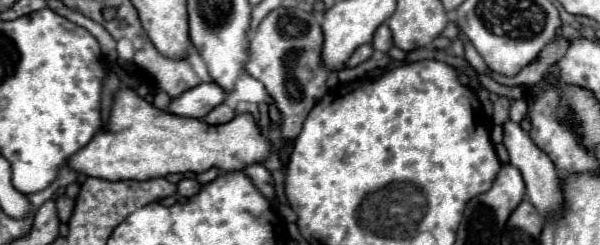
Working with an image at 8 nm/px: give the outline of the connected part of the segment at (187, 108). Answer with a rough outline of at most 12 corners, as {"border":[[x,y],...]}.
{"border":[[216,83],[172,99],[168,113],[202,119],[224,101]]}

